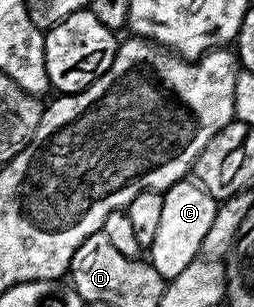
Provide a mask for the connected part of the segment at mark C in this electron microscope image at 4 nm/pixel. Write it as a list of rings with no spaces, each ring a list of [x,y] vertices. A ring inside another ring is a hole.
[[[195,181],[174,183],[163,194],[162,200],[164,210],[156,232],[156,241],[152,241],[148,248],[148,262],[154,266],[156,273],[169,281],[184,273],[184,269],[188,269],[188,265],[192,265],[192,261],[199,258],[204,236],[208,229],[212,229],[212,220],[216,218],[219,200],[214,199]]]

